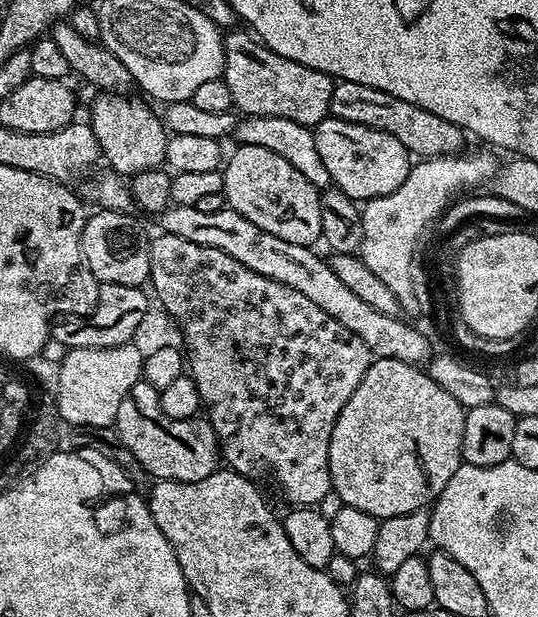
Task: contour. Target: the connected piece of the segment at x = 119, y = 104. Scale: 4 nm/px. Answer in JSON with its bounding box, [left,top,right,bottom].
[88,92,168,178]

